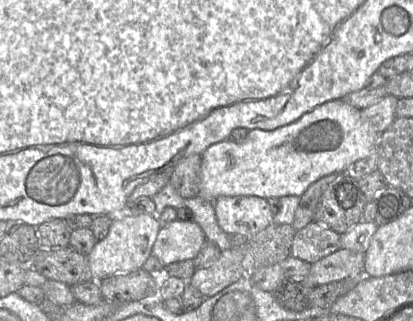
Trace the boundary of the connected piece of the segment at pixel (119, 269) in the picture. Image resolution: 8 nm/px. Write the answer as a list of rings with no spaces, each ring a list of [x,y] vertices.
[[[124,212],[119,216],[114,216],[109,234],[105,239],[97,241],[88,255],[92,278],[100,281],[107,277],[127,274],[143,268],[153,252],[160,230],[158,216],[153,214],[133,215]]]

